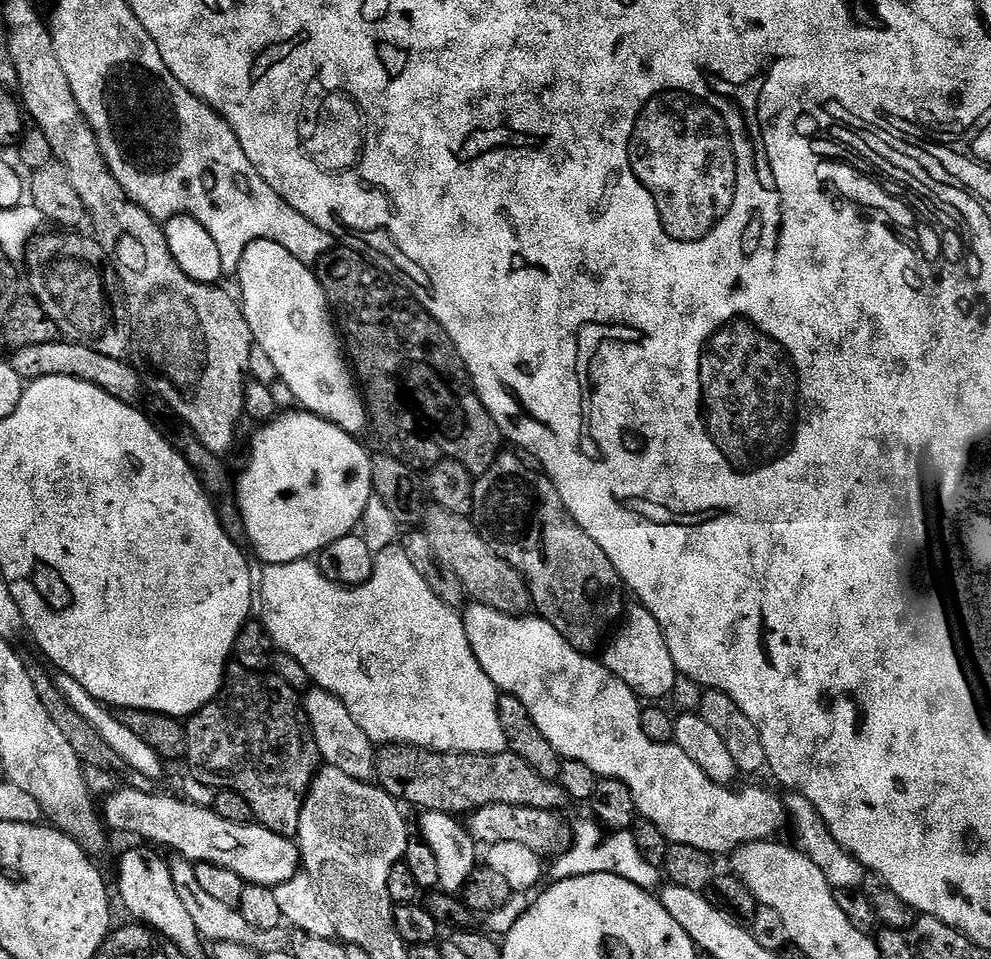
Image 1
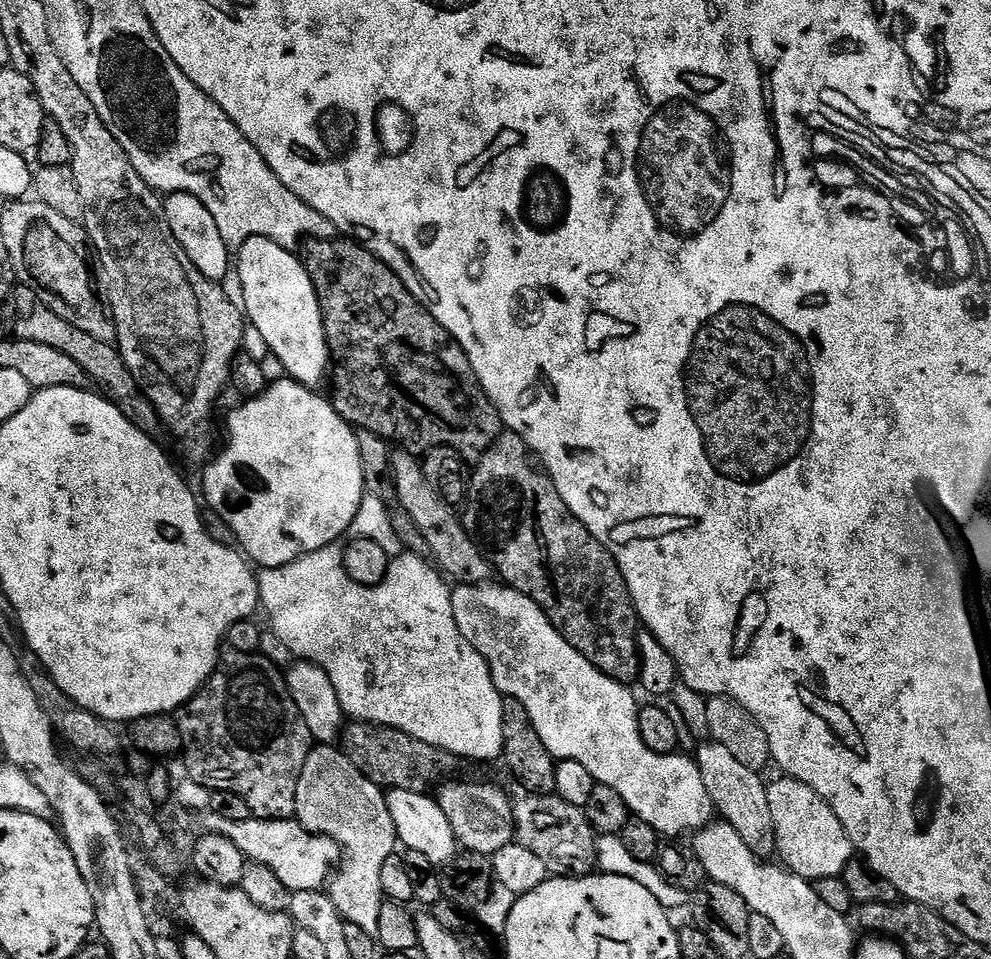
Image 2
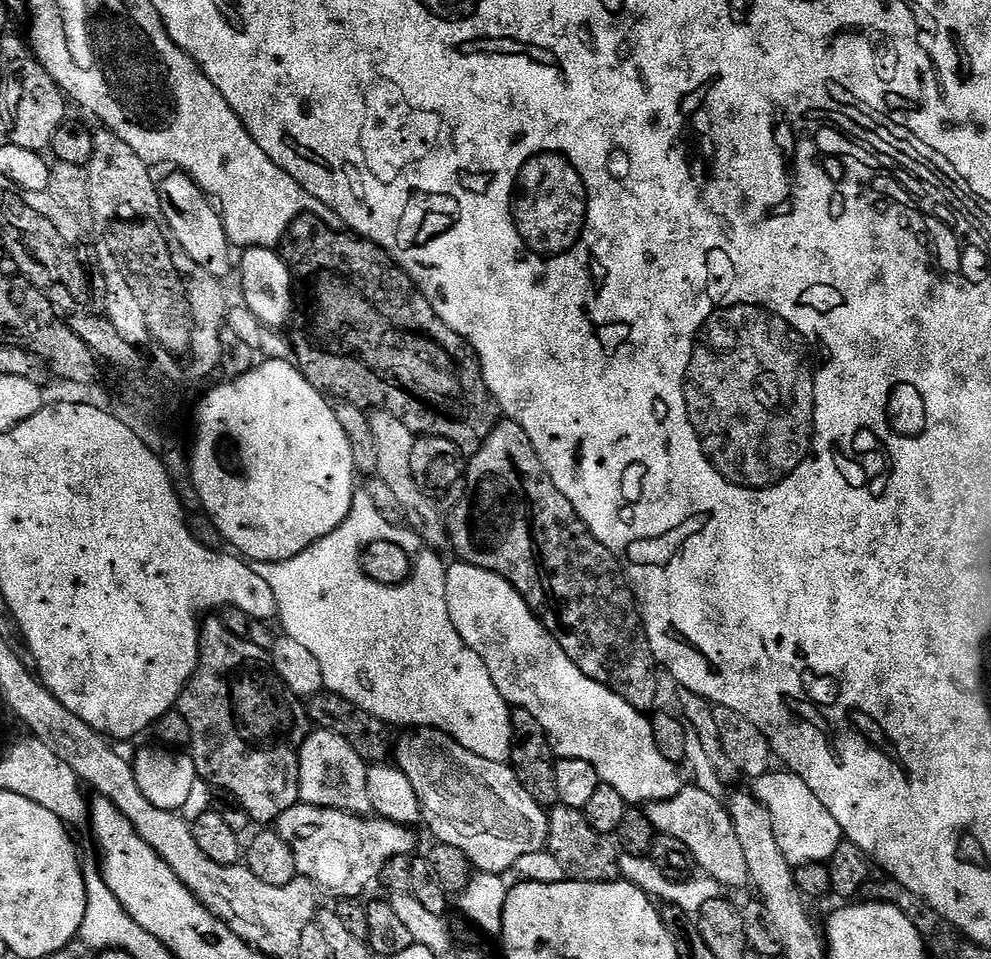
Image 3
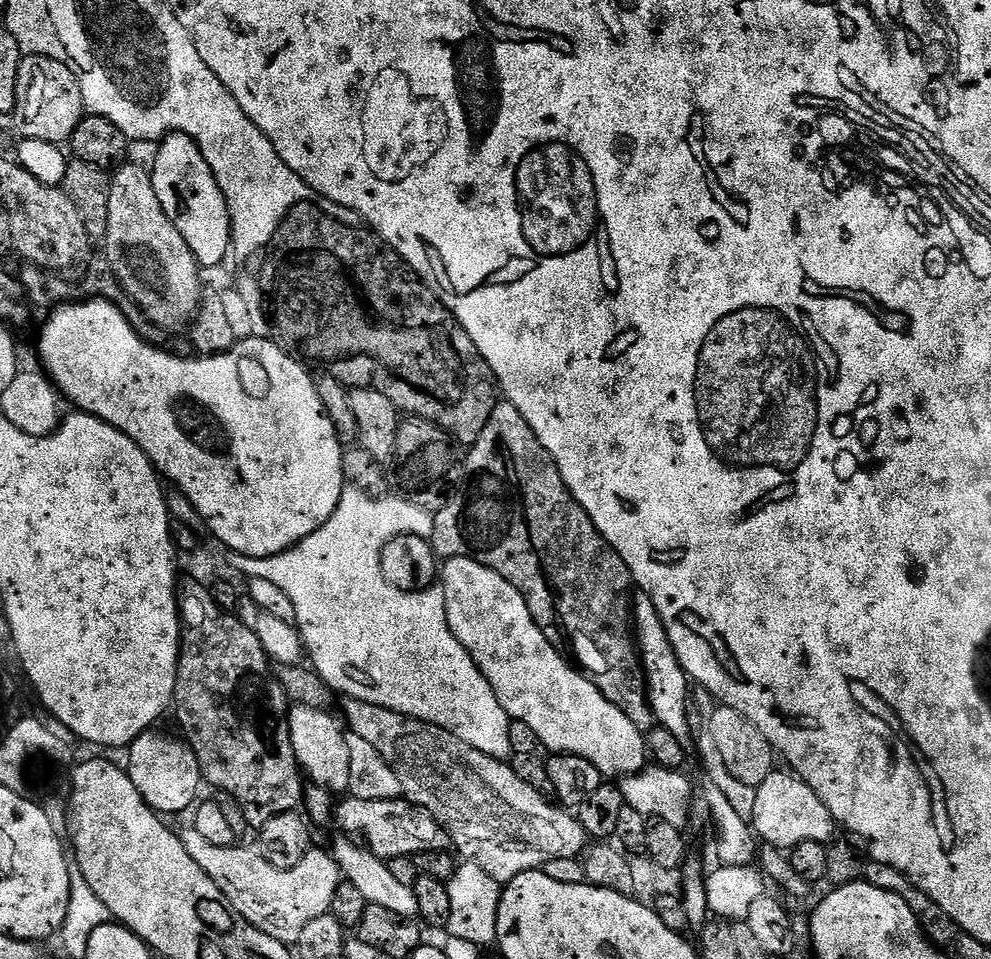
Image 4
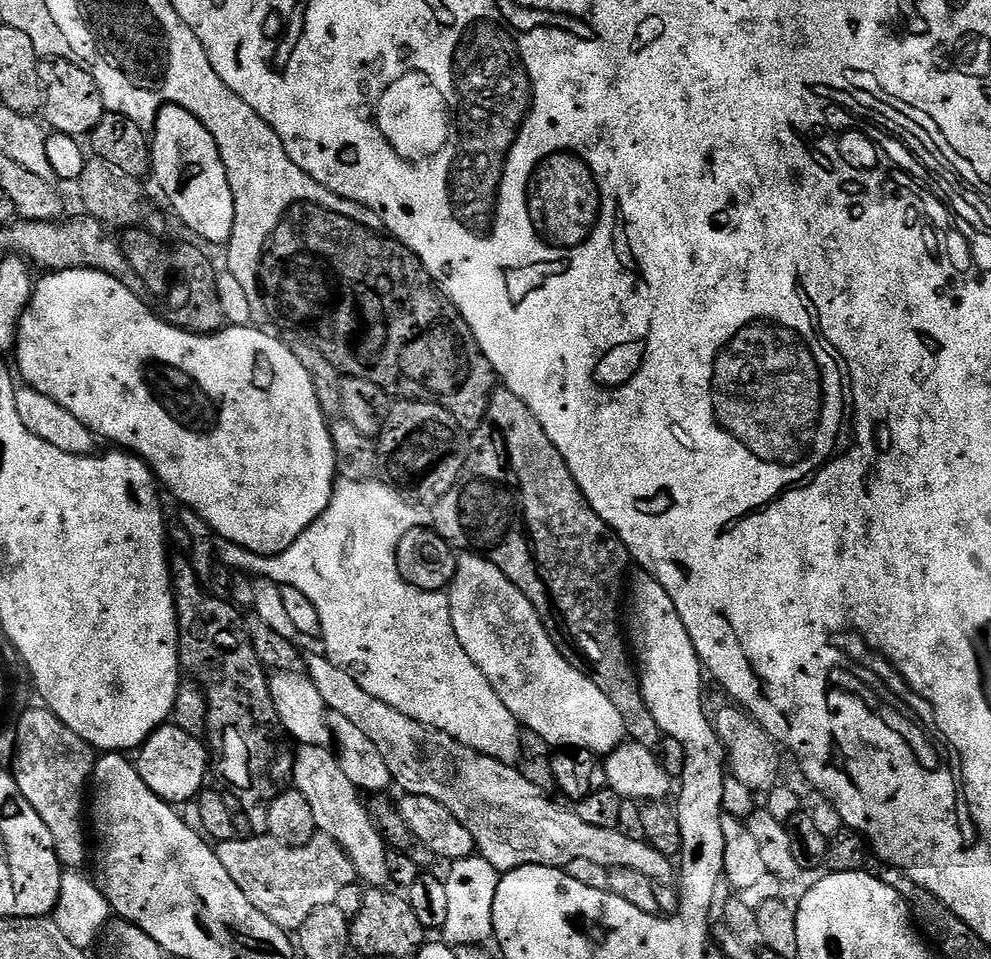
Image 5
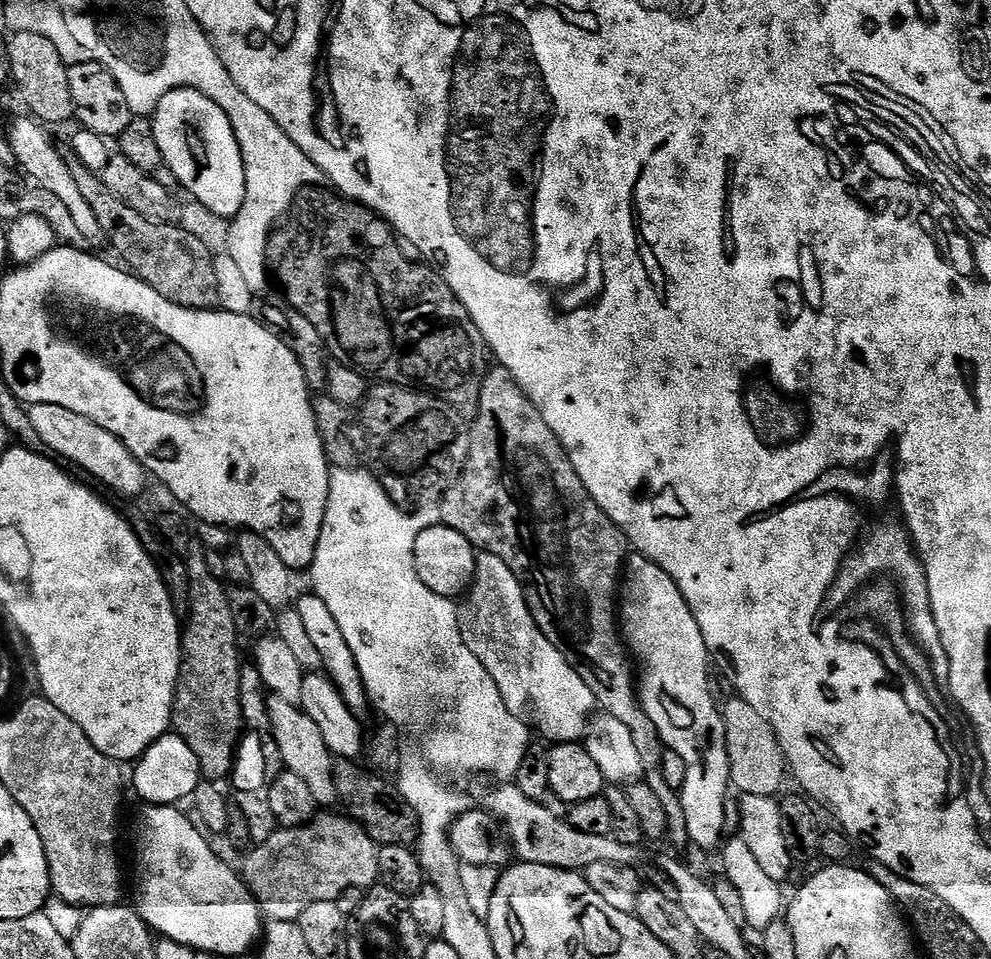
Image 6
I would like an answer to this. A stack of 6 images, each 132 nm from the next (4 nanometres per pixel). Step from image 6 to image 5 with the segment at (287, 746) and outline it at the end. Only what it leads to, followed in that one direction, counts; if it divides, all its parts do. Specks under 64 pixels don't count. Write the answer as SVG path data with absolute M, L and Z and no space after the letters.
M299 745L294 752L291 783L295 791L300 792L306 802L310 802L317 833L329 836L334 842L338 842L338 846L342 846L357 877L365 885L373 888L385 887L389 883L389 849L385 845L384 837L372 822L360 789L354 786L354 782L350 782L350 778L346 778L335 751L331 747Z

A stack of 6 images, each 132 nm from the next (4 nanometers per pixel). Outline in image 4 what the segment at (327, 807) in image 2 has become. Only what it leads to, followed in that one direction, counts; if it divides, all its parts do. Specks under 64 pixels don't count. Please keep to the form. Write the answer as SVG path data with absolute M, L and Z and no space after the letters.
M296 706L288 713L290 738L294 754L303 773L313 776L317 785L323 786L333 794L348 792L350 786L350 746L346 728L339 719L332 717L331 711L310 706Z

